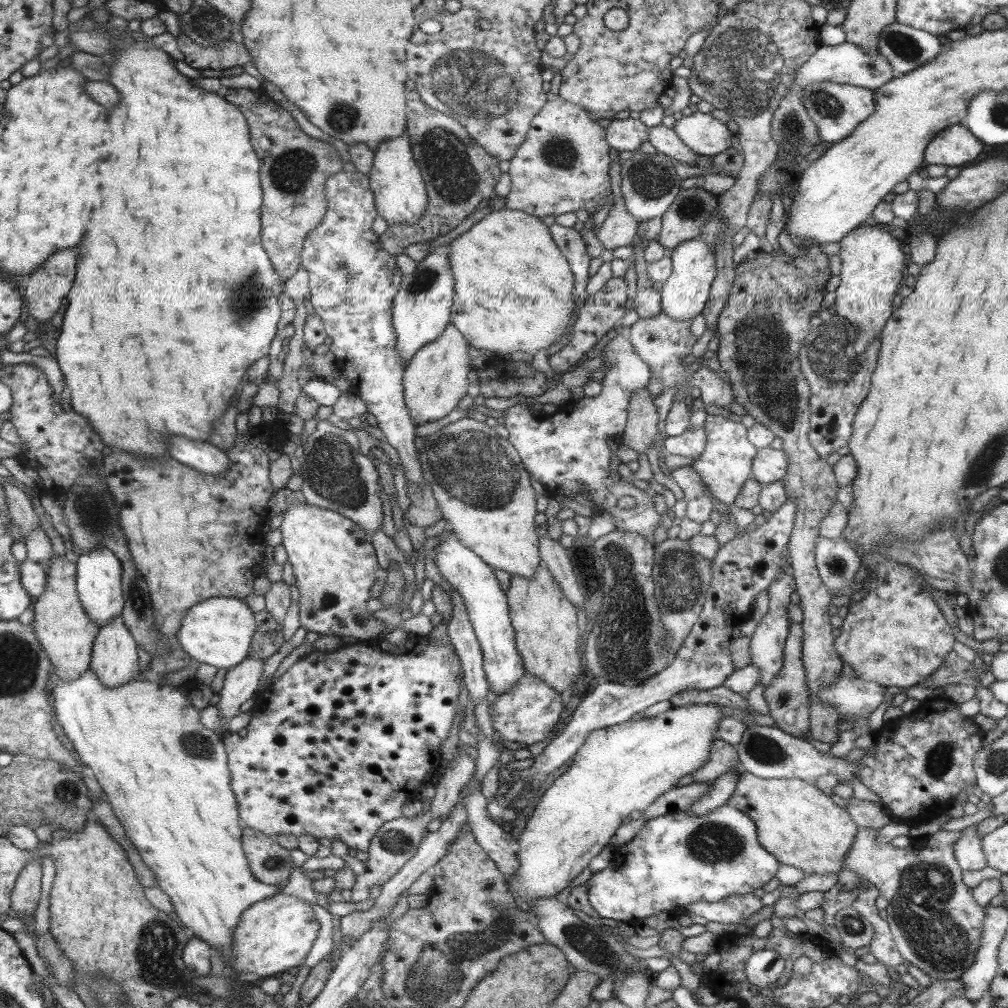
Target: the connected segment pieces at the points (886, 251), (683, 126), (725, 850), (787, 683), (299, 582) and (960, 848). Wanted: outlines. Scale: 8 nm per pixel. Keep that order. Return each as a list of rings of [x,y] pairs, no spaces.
[[[871,226],[855,228],[851,236],[845,236],[838,243],[841,272],[839,285],[834,291],[833,310],[858,330],[858,338],[853,349],[854,352],[861,353],[872,340],[879,340],[880,331],[893,314],[891,298],[897,294],[899,282],[904,278],[905,254],[897,238]]]
[[[699,111],[683,115],[673,123],[672,129],[689,150],[708,157],[731,147],[730,137],[735,135],[731,134],[725,122]]]
[[[722,805],[703,817],[693,817],[687,812],[680,811],[675,815],[664,815],[647,820],[630,841],[620,847],[613,848],[613,860],[609,866],[599,872],[592,873],[591,877],[585,882],[585,885],[587,885],[587,900],[590,902],[591,908],[600,917],[610,919],[611,921],[635,923],[652,921],[653,915],[659,915],[661,913],[679,915],[687,904],[697,901],[718,901],[727,898],[729,895],[751,893],[751,890],[762,888],[766,882],[769,882],[773,878],[775,870],[777,870],[777,859],[762,847],[761,842],[758,840],[758,832],[754,826],[754,822],[745,813],[739,812],[738,809]]]
[[[790,623],[790,632],[782,653],[782,668],[776,678],[763,691],[763,699],[769,708],[768,715],[775,721],[775,727],[788,736],[805,739],[809,731],[808,722],[808,689],[805,681],[805,670],[801,656],[802,626],[800,623]]]
[[[307,503],[289,504],[280,509],[281,546],[291,564],[298,598],[298,622],[307,632],[342,638],[352,636],[357,642],[372,642],[381,633],[381,620],[369,618],[365,602],[375,583],[375,552],[363,542],[365,532],[353,520]]]
[[[969,826],[961,830],[961,836],[955,840],[954,854],[955,861],[963,871],[973,872],[987,866],[981,838],[977,836],[977,826]]]

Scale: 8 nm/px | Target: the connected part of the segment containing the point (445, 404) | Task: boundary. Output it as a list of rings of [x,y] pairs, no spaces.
[[[451,324],[433,342],[419,348],[403,371],[403,388],[407,410],[415,425],[439,420],[447,416],[457,400],[465,396],[467,390],[467,342],[461,333]]]

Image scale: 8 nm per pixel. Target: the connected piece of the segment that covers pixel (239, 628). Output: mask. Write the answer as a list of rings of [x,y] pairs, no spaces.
[[[211,597],[187,609],[179,631],[175,633],[175,638],[177,638],[183,652],[193,658],[193,662],[203,662],[203,664],[209,664],[216,669],[229,670],[231,666],[235,667],[247,656],[253,630],[255,630],[253,614],[241,602],[241,599]]]

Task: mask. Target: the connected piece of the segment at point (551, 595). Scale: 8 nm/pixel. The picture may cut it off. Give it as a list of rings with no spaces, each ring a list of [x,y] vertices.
[[[543,564],[535,569],[531,579],[513,574],[507,587],[506,603],[509,605],[510,621],[515,633],[515,644],[527,673],[546,682],[555,692],[574,689],[573,682],[579,674],[579,654],[577,654],[577,622],[575,606],[563,598],[558,581]]]

